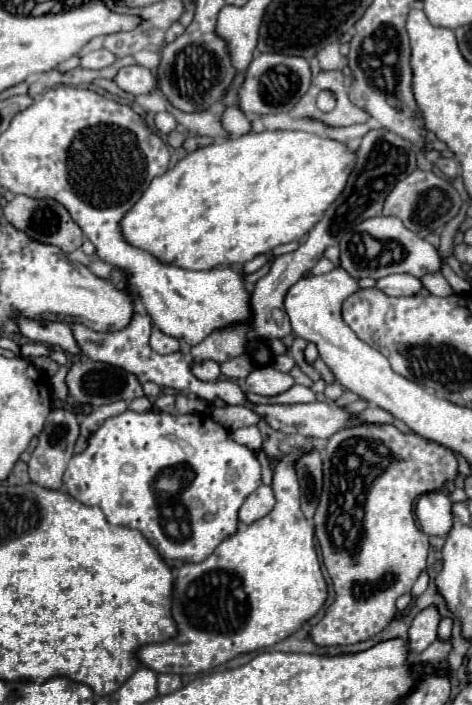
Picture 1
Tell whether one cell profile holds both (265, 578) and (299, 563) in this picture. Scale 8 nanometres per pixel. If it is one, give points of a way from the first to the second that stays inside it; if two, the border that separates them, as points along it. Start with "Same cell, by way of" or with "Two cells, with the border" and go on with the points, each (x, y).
Same cell, by way of (285, 572)

